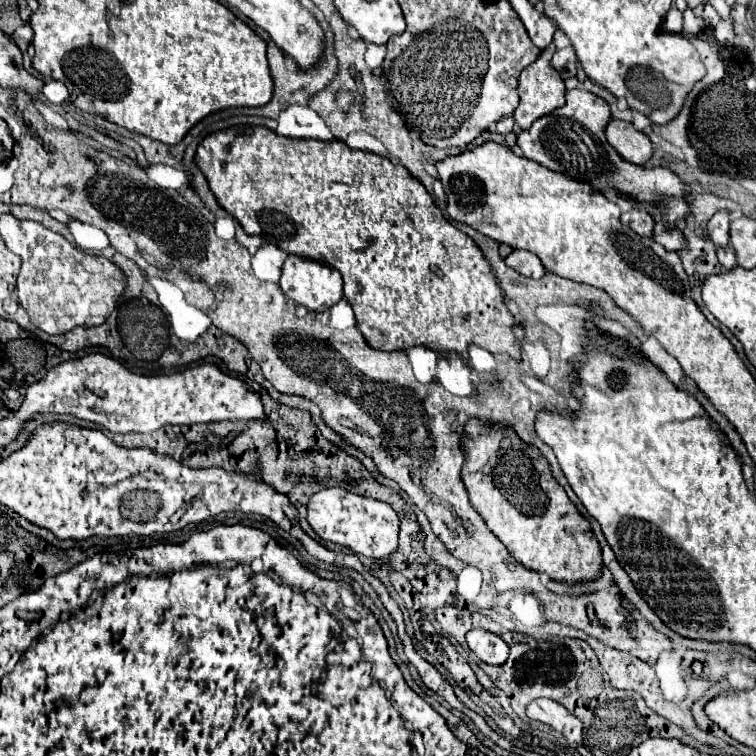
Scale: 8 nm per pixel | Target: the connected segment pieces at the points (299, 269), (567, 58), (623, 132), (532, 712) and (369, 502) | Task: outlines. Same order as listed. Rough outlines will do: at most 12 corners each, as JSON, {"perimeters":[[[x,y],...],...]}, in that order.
{"perimeters":[[[288,255],[282,291],[310,311],[328,311],[342,277],[318,261]],[[572,47],[558,49],[552,67],[562,79],[576,75],[576,53]],[[612,119],[608,143],[630,163],[646,165],[652,141],[632,123]],[[536,699],[526,715],[582,743],[582,721],[554,699]],[[342,487],[310,497],[324,541],[384,559],[398,549],[398,513]]]}

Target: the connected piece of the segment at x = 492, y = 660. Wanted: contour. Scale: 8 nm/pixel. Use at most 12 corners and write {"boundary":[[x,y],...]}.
{"boundary":[[486,629],[466,633],[468,647],[490,665],[508,659],[508,645]]}

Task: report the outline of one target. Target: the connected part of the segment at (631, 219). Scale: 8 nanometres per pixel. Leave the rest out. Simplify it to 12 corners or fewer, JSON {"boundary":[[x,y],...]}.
{"boundary":[[646,209],[622,213],[622,225],[652,237],[654,219]]}

